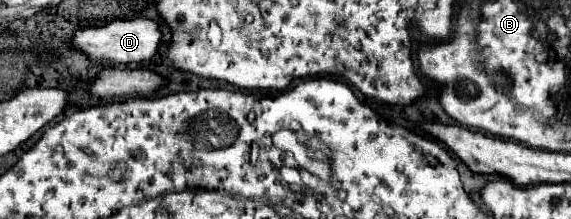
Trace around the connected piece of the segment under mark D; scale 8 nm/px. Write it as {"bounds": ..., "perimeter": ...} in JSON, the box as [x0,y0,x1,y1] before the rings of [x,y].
{"bounds":[73,17,163,63],"perimeter":[[[139,17],[131,21],[111,21],[109,25],[103,25],[103,27],[79,29],[73,37],[73,43],[75,47],[83,49],[85,53],[97,59],[111,59],[117,63],[143,63],[157,53],[159,45],[163,43],[163,33],[155,21]]]}

